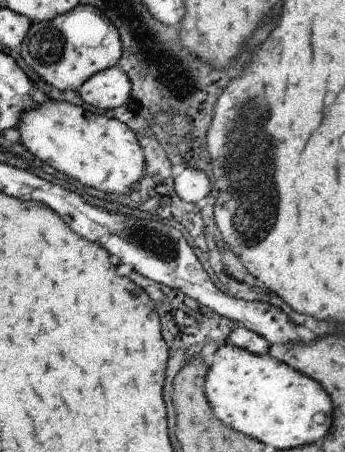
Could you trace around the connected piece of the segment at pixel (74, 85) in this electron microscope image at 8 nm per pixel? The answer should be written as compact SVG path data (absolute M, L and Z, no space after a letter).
M50 21L32 24L30 32L20 46L20 56L42 80L52 84L58 90L78 91L84 82L101 70L111 69L123 56L123 42L120 42L122 36L112 22L108 24L106 38L98 46L80 46L80 48L70 46L68 40L62 36L62 32L58 32L48 24Z

